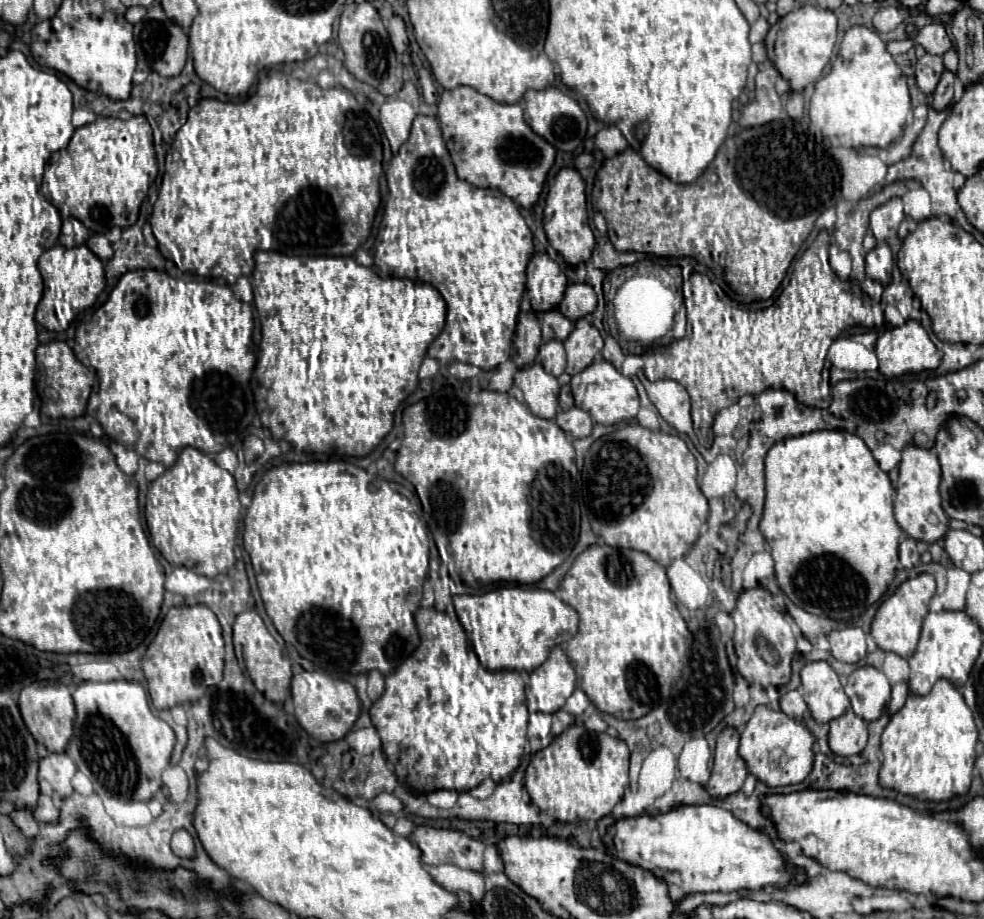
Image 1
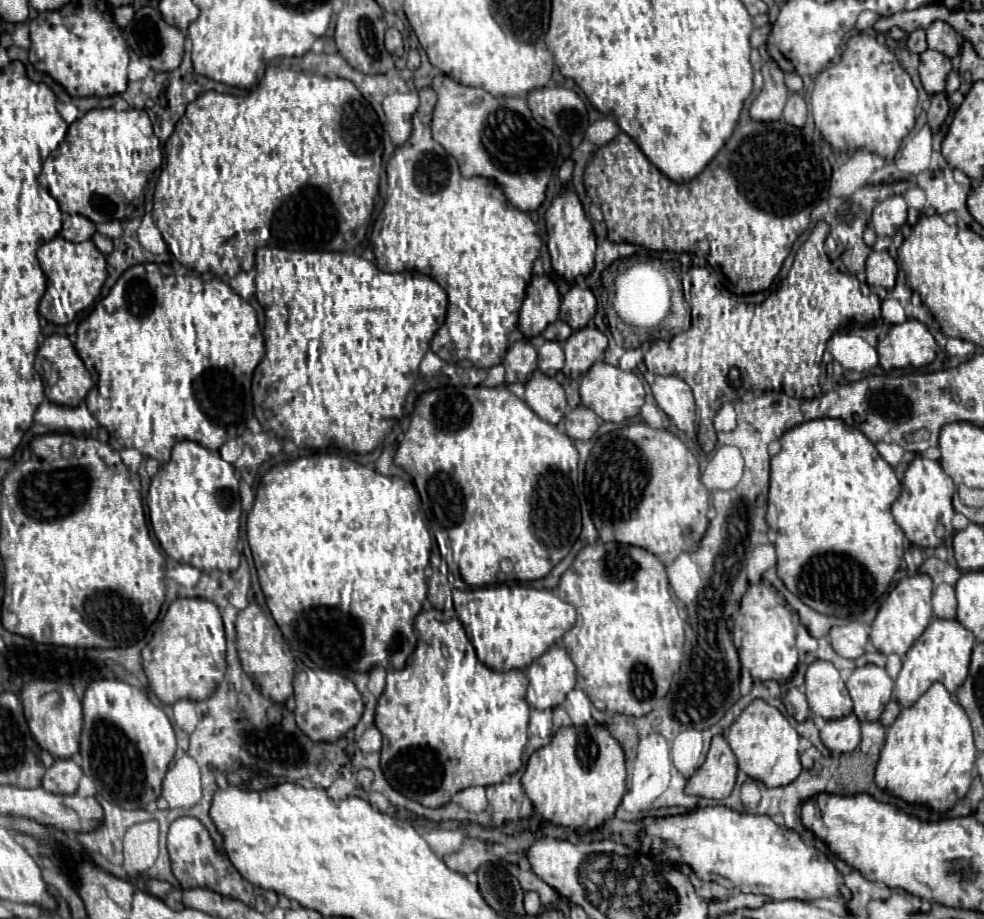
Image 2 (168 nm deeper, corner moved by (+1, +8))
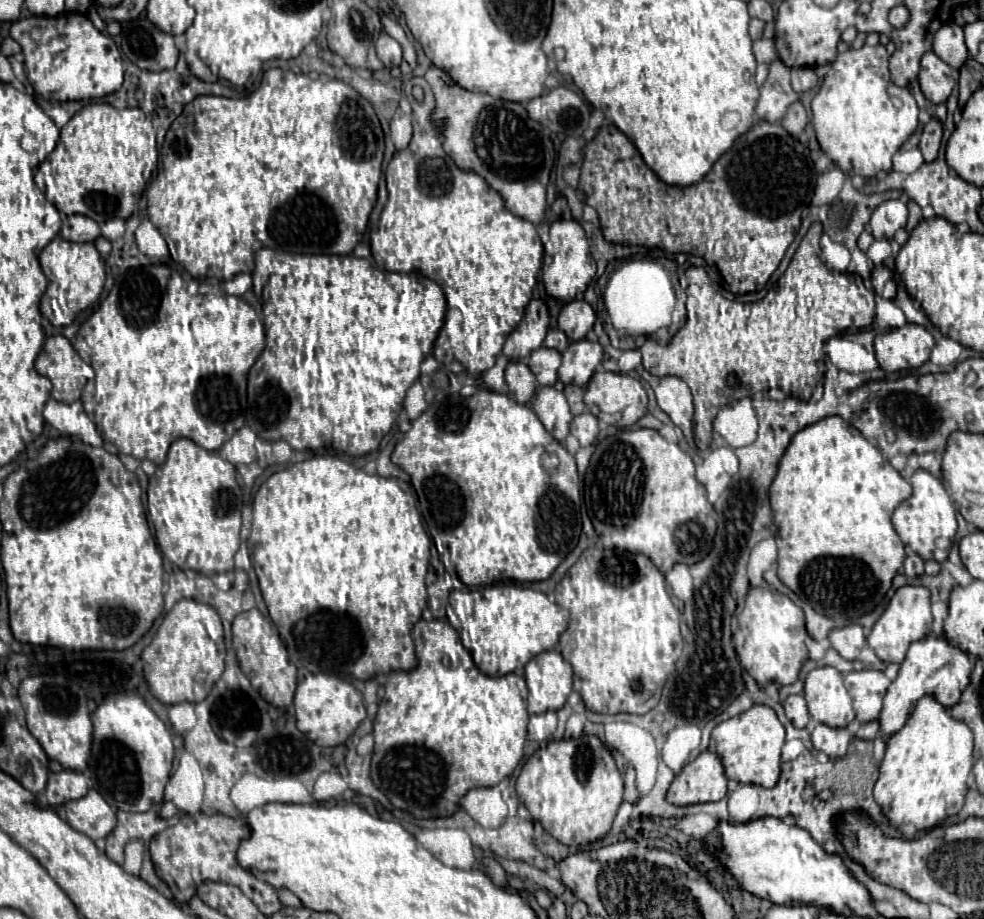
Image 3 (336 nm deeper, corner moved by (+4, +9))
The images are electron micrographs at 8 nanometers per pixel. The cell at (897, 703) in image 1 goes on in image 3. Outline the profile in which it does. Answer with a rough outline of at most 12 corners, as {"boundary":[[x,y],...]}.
{"boundary":[[879,722],[859,726],[855,738],[873,740],[879,732]]}

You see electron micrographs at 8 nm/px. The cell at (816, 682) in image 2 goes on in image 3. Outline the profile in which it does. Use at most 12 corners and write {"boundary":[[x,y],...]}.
{"boundary":[[831,666],[807,674],[803,696],[821,724],[855,720],[843,676]]}

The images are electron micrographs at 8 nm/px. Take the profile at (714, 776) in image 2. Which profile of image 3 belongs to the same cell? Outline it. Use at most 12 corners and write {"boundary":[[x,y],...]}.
{"boundary":[[701,752],[671,782],[675,806],[727,796],[719,756]]}

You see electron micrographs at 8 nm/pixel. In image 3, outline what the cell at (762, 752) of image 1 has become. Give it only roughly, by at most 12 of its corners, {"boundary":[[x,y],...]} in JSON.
{"boundary":[[773,708],[717,724],[729,780],[775,786],[785,728]]}

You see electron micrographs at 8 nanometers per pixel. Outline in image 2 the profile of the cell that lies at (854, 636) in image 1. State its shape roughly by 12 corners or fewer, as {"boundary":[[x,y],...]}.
{"boundary":[[860,621],[832,627],[832,649],[846,659],[864,655],[868,629]]}

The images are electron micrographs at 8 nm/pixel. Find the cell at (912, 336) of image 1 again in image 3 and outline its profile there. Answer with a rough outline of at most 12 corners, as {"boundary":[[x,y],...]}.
{"boundary":[[905,324],[875,336],[875,358],[887,372],[929,360],[935,340]]}

